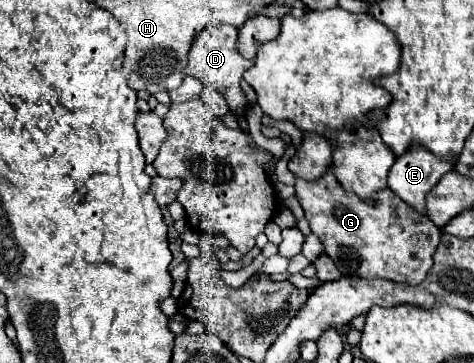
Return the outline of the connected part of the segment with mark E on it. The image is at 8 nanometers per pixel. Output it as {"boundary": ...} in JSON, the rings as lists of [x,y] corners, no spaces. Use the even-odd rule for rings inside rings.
{"boundary":[[[411,145],[389,169],[387,185],[415,211],[425,213],[425,195],[439,179],[453,169],[453,163],[427,151],[423,145]]]}

